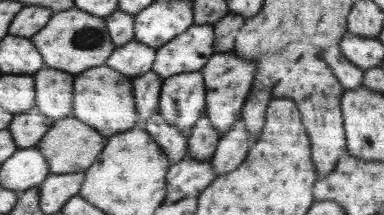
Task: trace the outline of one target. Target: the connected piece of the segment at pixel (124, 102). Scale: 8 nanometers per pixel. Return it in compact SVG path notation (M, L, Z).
M106 63L97 68L90 68L86 72L75 74L74 77L74 95L73 95L73 114L74 120L81 121L85 125L92 127L104 138L117 136L118 132L126 132L137 126L137 114L135 111L134 97L132 96L132 78L110 69Z

